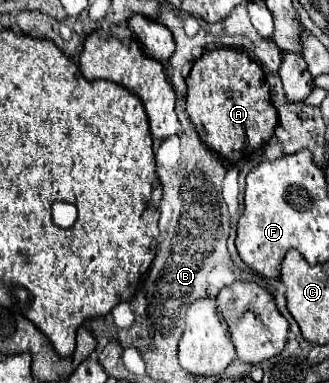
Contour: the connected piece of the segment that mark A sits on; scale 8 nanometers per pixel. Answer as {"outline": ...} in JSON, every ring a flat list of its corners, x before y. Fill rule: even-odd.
{"outline":[[208,50,202,54,200,60,194,62,188,78,188,96,186,96,186,114,190,116,192,124,196,126,196,132,200,134,200,140,218,156,222,156,228,164,236,164,246,154,256,152,260,146,264,146,272,136,274,128,278,124,276,110,270,102,270,88,266,84,264,70,250,60,240,50]]}

